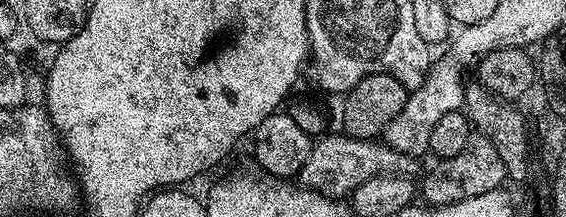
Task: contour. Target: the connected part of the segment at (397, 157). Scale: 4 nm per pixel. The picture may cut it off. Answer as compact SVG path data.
M324 135L312 146L308 162L300 168L298 181L305 189L315 189L317 193L333 199L344 199L353 194L362 183L384 174L412 175L417 162L392 149L379 140L359 141L357 137Z

